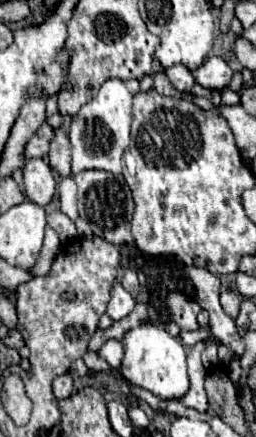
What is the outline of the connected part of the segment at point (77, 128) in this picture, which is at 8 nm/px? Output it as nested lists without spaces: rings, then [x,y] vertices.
[[[111,78],[101,86],[99,94],[81,106],[81,110],[71,118],[71,174],[81,170],[105,170],[111,174],[121,174],[121,156],[131,142],[131,98],[133,94],[125,88],[125,84],[119,78]]]

